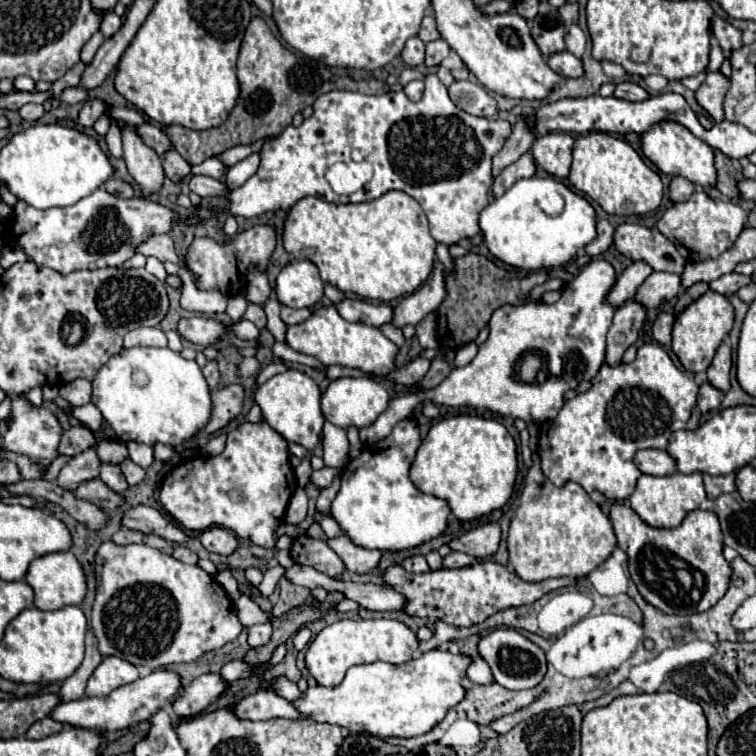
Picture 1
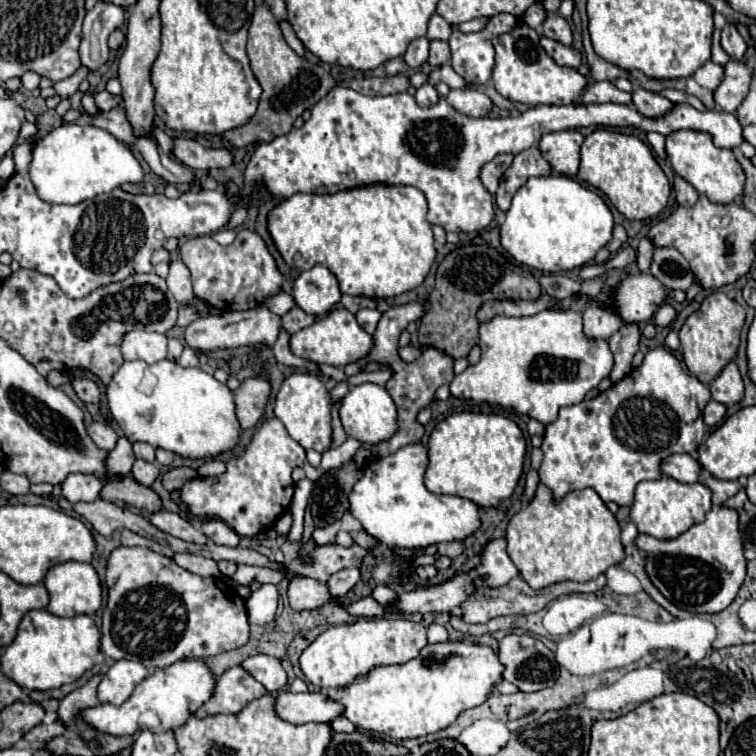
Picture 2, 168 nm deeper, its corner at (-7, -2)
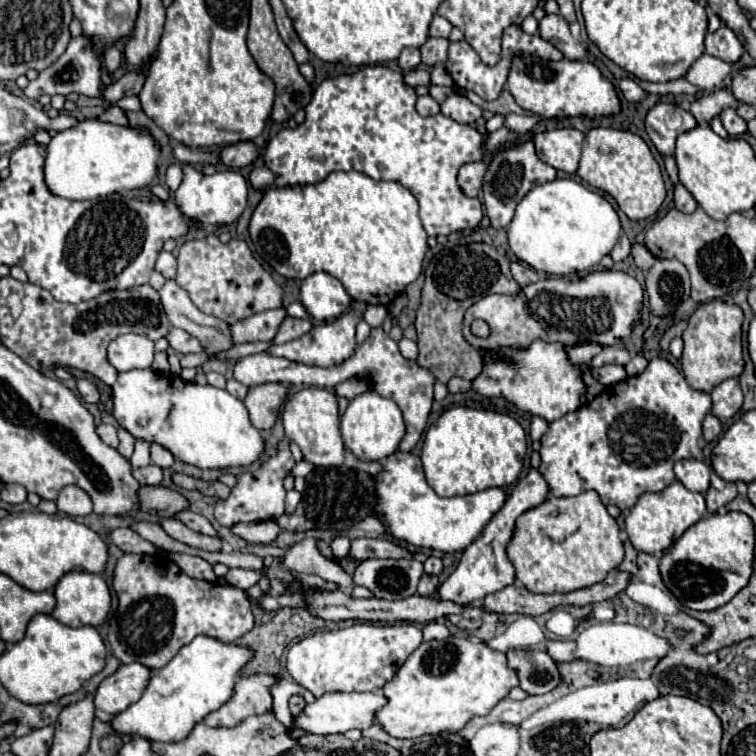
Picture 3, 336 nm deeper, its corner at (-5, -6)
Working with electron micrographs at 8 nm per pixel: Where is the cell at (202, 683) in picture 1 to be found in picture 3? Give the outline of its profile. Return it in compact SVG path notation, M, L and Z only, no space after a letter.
M250 675L240 677L234 697L218 711L210 713L204 723L210 727L236 727L246 717L264 715L272 711L270 687L276 683L274 675Z

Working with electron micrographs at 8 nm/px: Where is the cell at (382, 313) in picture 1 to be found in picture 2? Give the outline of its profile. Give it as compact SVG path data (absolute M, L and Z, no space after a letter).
M360 309L356 313L356 319L358 319L360 327L364 327L368 333L374 333L376 331L380 317L382 317L382 313L378 309Z

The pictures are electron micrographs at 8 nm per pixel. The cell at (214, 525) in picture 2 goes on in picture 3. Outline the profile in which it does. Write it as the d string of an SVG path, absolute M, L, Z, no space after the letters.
M190 509L180 511L180 513L176 515L176 519L182 521L186 527L198 531L198 533L204 533L204 535L216 535L216 531L214 531L214 527L208 523L208 519L204 519L202 515L198 515L198 513L190 511Z

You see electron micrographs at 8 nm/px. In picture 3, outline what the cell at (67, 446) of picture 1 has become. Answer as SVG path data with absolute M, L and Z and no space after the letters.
M102 423L102 425L100 425L96 431L98 431L98 435L100 435L100 439L102 439L104 443L108 443L110 447L118 447L118 435L116 435L116 427Z

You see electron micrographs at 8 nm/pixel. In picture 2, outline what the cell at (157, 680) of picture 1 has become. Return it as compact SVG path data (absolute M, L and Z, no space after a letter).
M202 659L176 661L174 665L158 669L154 675L146 677L120 707L100 703L96 707L82 709L80 719L108 735L136 735L142 729L148 729L152 733L164 733L170 729L174 731L176 727L182 727L186 719L192 717L194 711L210 699L212 691L214 677Z

